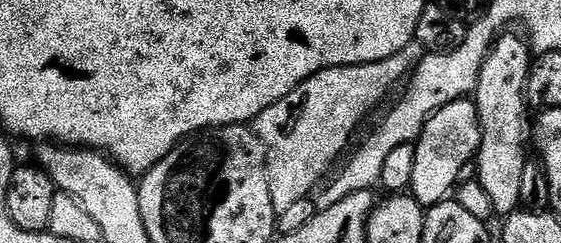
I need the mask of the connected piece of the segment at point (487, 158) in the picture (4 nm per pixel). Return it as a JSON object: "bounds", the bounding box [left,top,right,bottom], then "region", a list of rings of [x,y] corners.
{"bounds":[475,34,531,217],"region":[[[501,34],[494,38],[481,66],[475,92],[481,122],[481,144],[475,156],[477,179],[487,197],[491,197],[493,213],[497,217],[508,217],[521,207],[523,169],[527,162],[525,146],[528,148],[531,143],[531,108],[525,98],[531,47],[522,36],[521,39],[517,35]]]}

